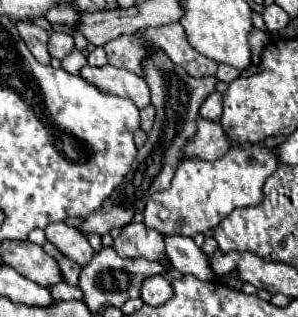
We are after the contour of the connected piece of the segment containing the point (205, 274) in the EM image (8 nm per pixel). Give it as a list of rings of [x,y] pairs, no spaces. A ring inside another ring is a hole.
[[[167,235],[165,237],[165,253],[169,255],[173,267],[183,275],[193,275],[201,281],[215,281],[215,273],[209,265],[209,259],[195,245],[191,237],[181,235]]]

